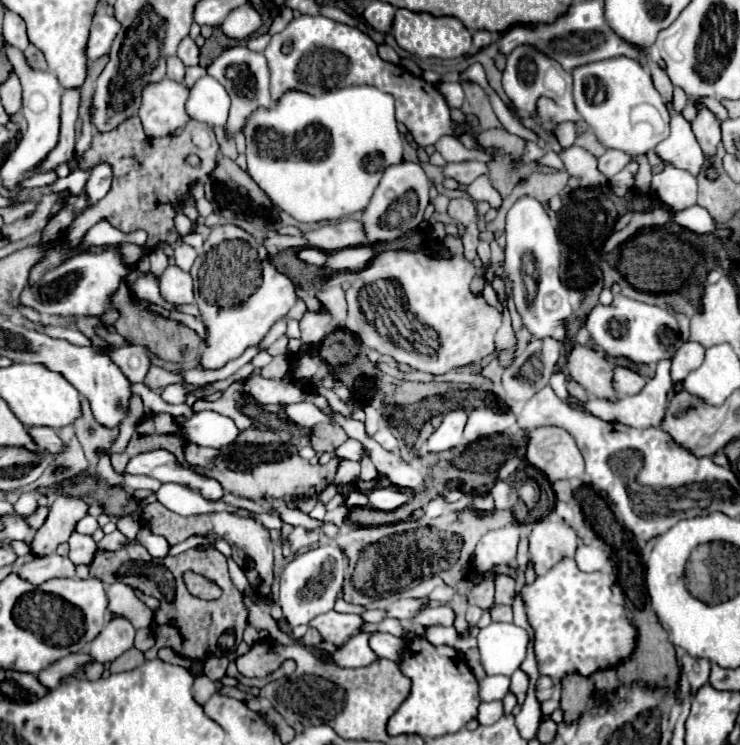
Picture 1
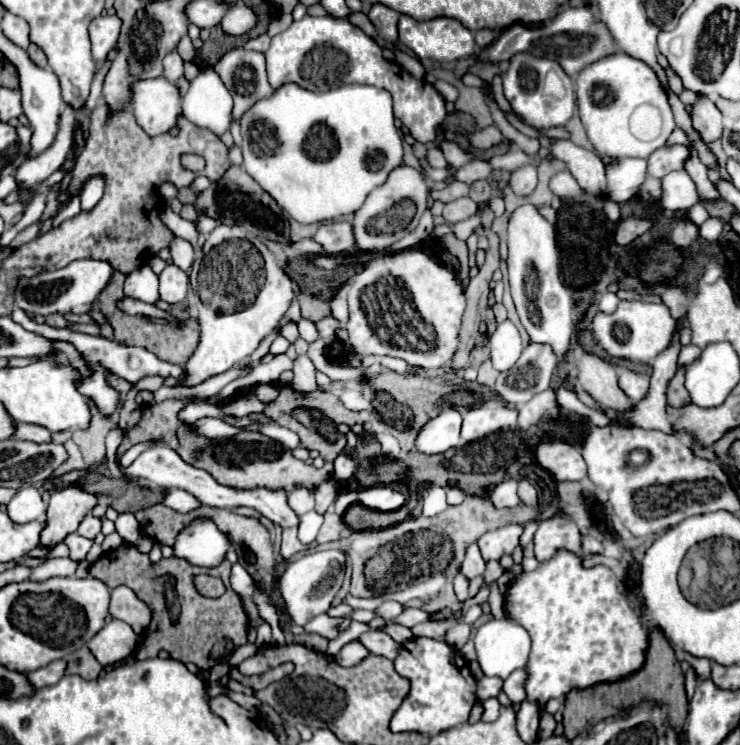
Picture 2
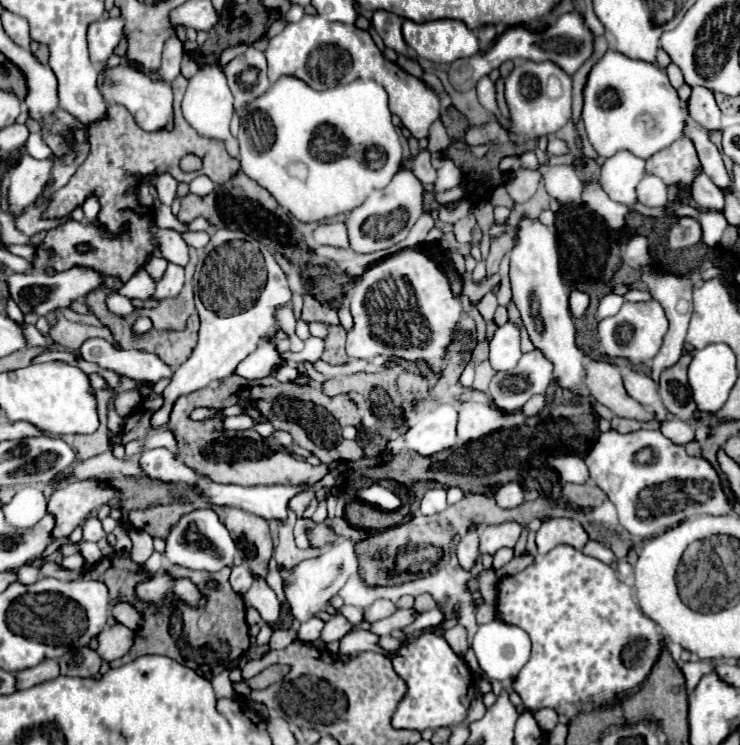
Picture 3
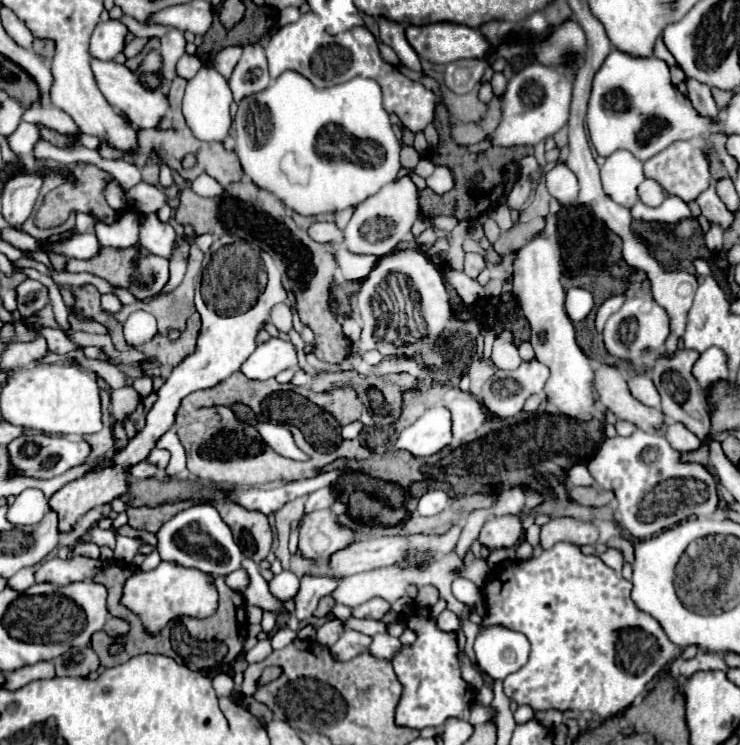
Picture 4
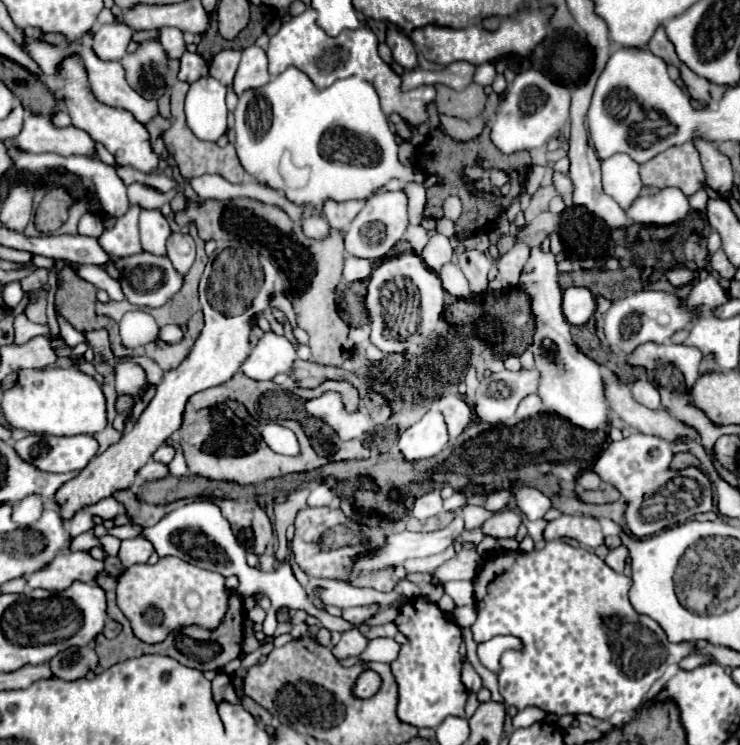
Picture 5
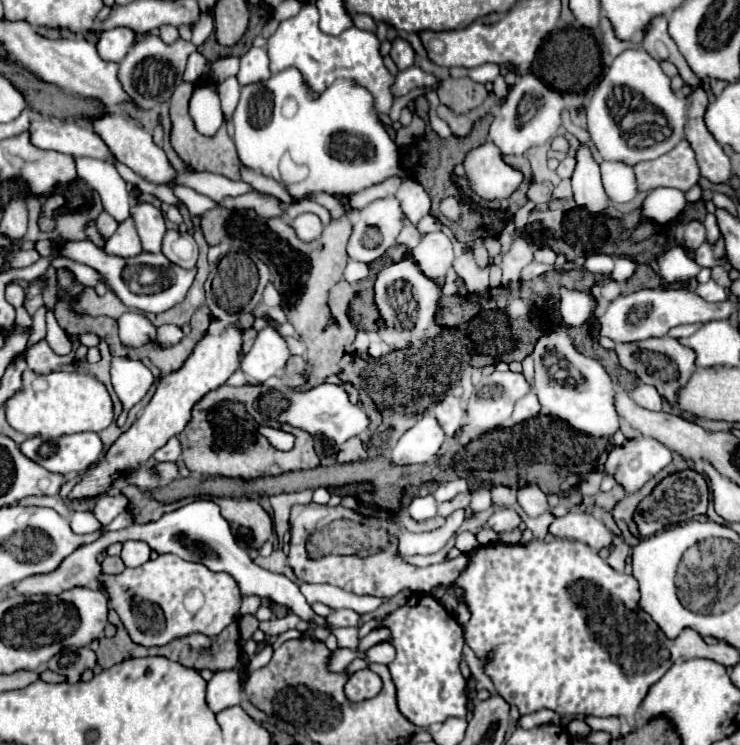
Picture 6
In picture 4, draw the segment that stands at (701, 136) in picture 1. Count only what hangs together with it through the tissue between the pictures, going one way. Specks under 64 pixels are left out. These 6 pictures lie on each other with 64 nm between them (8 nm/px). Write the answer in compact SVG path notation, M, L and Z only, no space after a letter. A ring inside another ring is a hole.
M686 78L686 86L688 86L688 98L698 112L704 112L704 116L712 116L712 118L716 118L720 114L714 98L710 94L710 88L706 84L702 84L694 78Z

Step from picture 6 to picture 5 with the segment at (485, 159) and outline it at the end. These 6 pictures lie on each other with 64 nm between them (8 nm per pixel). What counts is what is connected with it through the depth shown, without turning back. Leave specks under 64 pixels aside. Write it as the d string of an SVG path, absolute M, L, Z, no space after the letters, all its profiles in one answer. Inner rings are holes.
M488 168L486 174L488 174L488 180L494 188L502 188L510 180L510 176L504 170L498 170L498 168Z

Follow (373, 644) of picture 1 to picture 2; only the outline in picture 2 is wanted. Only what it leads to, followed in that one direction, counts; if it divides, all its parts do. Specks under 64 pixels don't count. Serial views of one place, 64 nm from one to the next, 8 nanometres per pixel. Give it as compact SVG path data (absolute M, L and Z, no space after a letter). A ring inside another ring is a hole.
M374 630L374 632L364 632L356 638L370 654L378 654L378 656L384 656L384 658L390 658L394 660L398 650L402 648L398 642L394 642L386 632L380 632L380 630Z

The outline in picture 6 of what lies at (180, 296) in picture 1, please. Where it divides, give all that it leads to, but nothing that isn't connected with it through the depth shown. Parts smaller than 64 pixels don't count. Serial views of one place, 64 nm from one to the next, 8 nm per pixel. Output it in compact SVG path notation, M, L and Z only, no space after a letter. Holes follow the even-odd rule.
M166 230L162 238L162 254L182 268L194 268L198 258L198 246L190 234L180 234L178 230Z

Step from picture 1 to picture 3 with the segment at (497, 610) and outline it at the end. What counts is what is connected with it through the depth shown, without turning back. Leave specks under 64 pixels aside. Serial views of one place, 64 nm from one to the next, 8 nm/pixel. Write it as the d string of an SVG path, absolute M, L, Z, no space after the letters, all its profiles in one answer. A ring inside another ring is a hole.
M482 570L476 576L476 580L478 580L478 586L480 586L480 592L482 592L484 600L494 606L496 604L496 580L498 580L494 570Z

